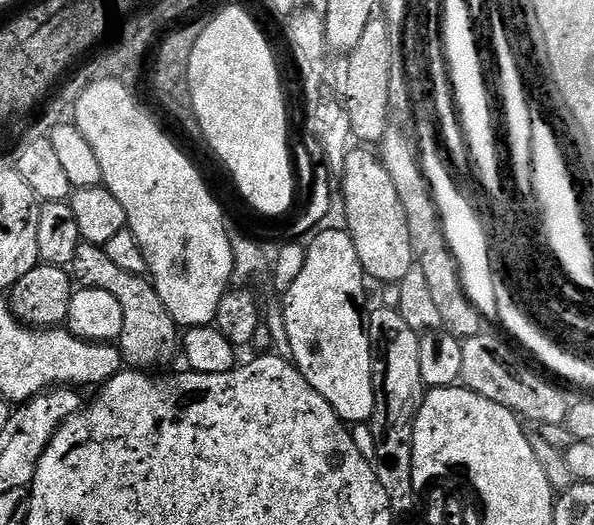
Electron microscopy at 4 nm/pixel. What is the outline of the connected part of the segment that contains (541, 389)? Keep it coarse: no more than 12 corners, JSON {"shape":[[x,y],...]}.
{"shape":[[480,333],[461,383],[532,425],[566,424],[569,399]]}

